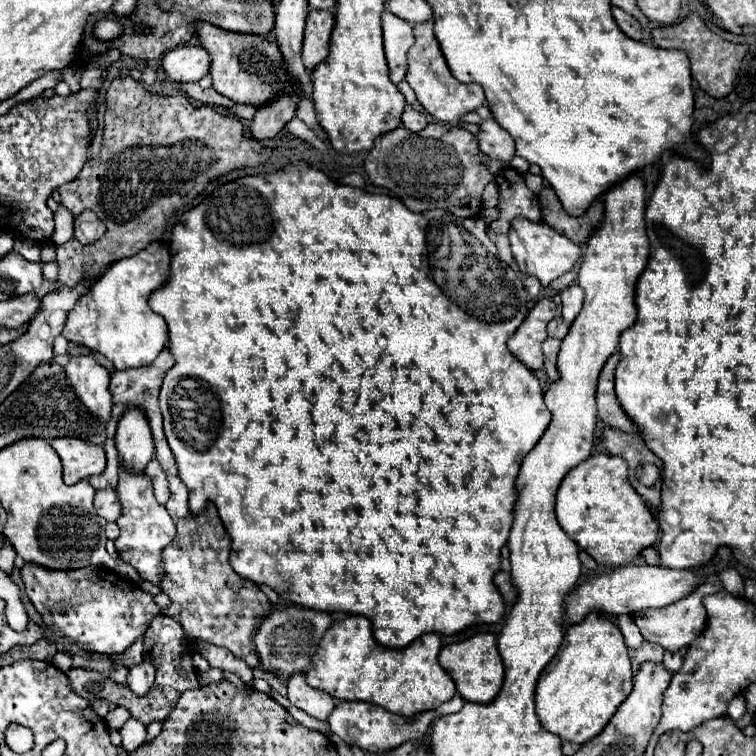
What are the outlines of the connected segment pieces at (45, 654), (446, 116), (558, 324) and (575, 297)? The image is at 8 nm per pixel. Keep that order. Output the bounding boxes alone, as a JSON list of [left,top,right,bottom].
[[18,639,56,661],[406,21,484,123],[548,317,570,339],[560,285,584,323]]

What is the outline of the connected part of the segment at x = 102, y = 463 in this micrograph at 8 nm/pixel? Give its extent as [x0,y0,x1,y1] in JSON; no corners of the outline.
[50,437,106,485]

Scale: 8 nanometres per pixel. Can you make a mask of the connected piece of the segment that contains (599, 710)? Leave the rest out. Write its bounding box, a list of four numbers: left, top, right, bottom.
[536,613,632,745]

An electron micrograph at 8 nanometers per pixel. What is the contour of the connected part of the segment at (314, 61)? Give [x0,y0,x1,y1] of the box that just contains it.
[302,11,334,71]

